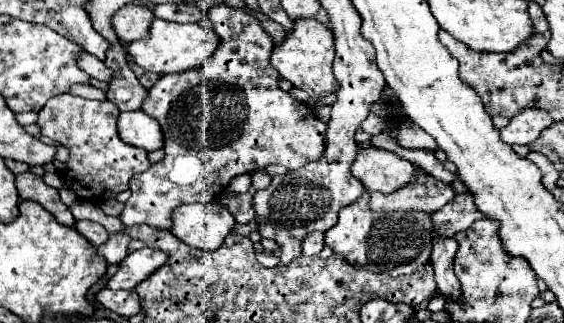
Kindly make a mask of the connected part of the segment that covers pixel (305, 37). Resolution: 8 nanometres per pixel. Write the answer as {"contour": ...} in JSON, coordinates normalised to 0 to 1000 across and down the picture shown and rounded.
{"contour":[[[528,59],[521,65],[521,90],[507,96],[507,115],[496,139],[482,152],[479,201],[514,251],[521,269],[539,276],[553,307],[567,307],[578,288],[592,288],[599,276],[596,238],[589,226],[592,189],[592,115],[589,96],[560,59]]]}

